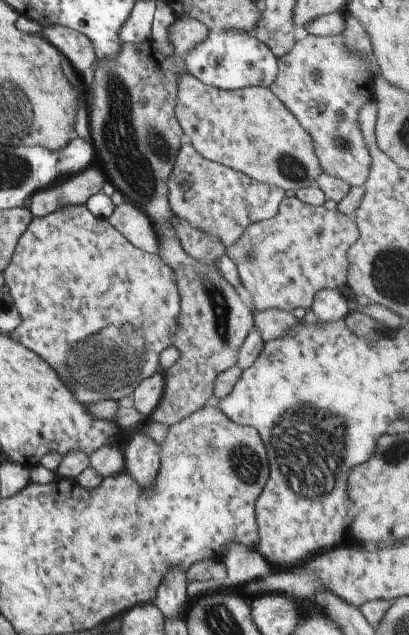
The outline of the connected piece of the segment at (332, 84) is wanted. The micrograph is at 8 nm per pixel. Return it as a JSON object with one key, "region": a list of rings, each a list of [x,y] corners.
{"region":[[[300,34],[295,46],[287,54],[278,58],[278,73],[269,87],[283,102],[283,106],[309,132],[315,146],[315,156],[319,158],[323,174],[344,180],[350,187],[363,187],[370,174],[372,158],[363,138],[358,116],[362,106],[377,91],[367,56],[363,56],[363,52],[359,54],[349,52],[340,35],[323,38]]]}

